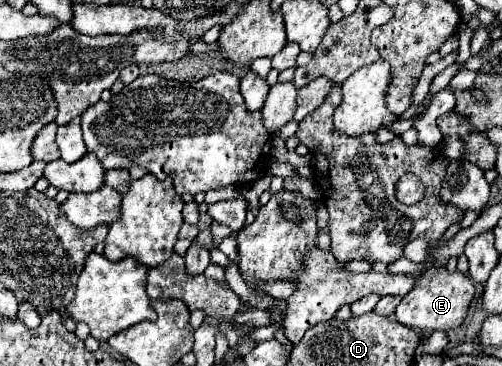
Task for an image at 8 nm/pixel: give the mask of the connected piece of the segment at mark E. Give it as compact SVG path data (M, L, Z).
M431 269L427 273L423 273L413 289L403 297L403 301L397 305L395 309L395 317L401 325L411 327L411 329L441 329L441 331L449 331L459 327L469 311L469 303L475 295L475 287L473 281L465 275L465 273L449 273L447 269Z

